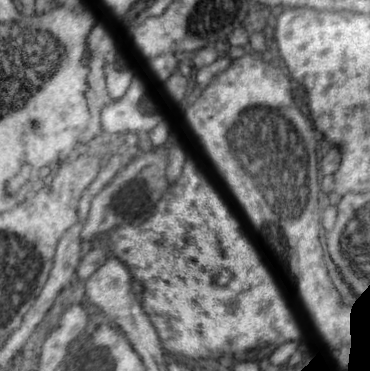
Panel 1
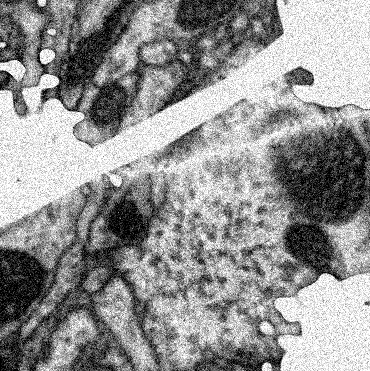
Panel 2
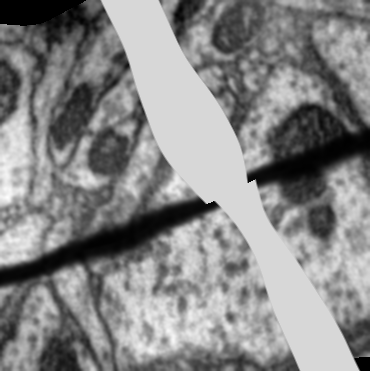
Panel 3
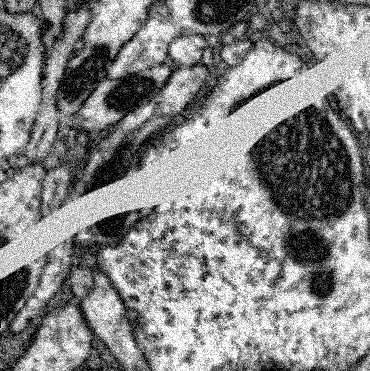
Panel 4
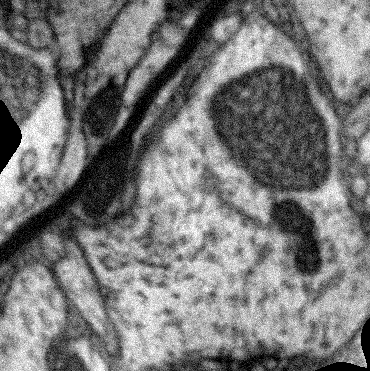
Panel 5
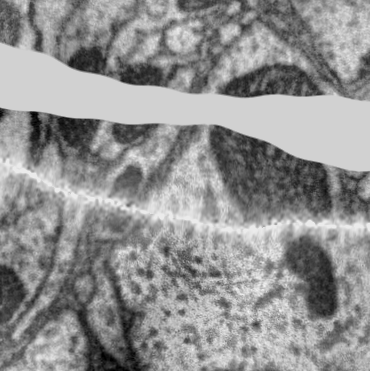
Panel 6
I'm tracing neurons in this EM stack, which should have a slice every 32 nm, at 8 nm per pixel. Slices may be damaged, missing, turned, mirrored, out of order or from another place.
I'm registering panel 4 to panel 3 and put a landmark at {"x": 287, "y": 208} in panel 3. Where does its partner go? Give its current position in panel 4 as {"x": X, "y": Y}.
{"x": 289, "y": 267}

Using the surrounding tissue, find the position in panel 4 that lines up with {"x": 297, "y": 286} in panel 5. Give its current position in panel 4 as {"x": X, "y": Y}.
{"x": 310, "y": 308}

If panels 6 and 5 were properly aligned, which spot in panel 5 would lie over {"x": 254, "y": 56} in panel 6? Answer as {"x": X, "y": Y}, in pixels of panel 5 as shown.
{"x": 252, "y": 52}

